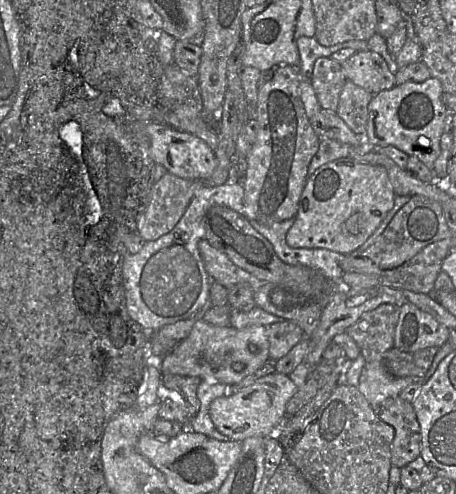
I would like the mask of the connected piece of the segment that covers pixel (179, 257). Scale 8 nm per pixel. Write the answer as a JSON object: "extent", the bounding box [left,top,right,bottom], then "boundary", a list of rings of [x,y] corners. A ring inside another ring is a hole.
{"extent":[125,181,250,332],"boundary":[[[192,181],[192,198],[174,228],[156,240],[146,241],[138,253],[125,256],[127,312],[147,332],[187,319],[203,306],[228,304],[228,289],[216,281],[211,282],[198,250],[198,242],[205,239],[204,215],[215,205],[226,206],[250,219],[243,183],[208,186],[203,181]]]}

